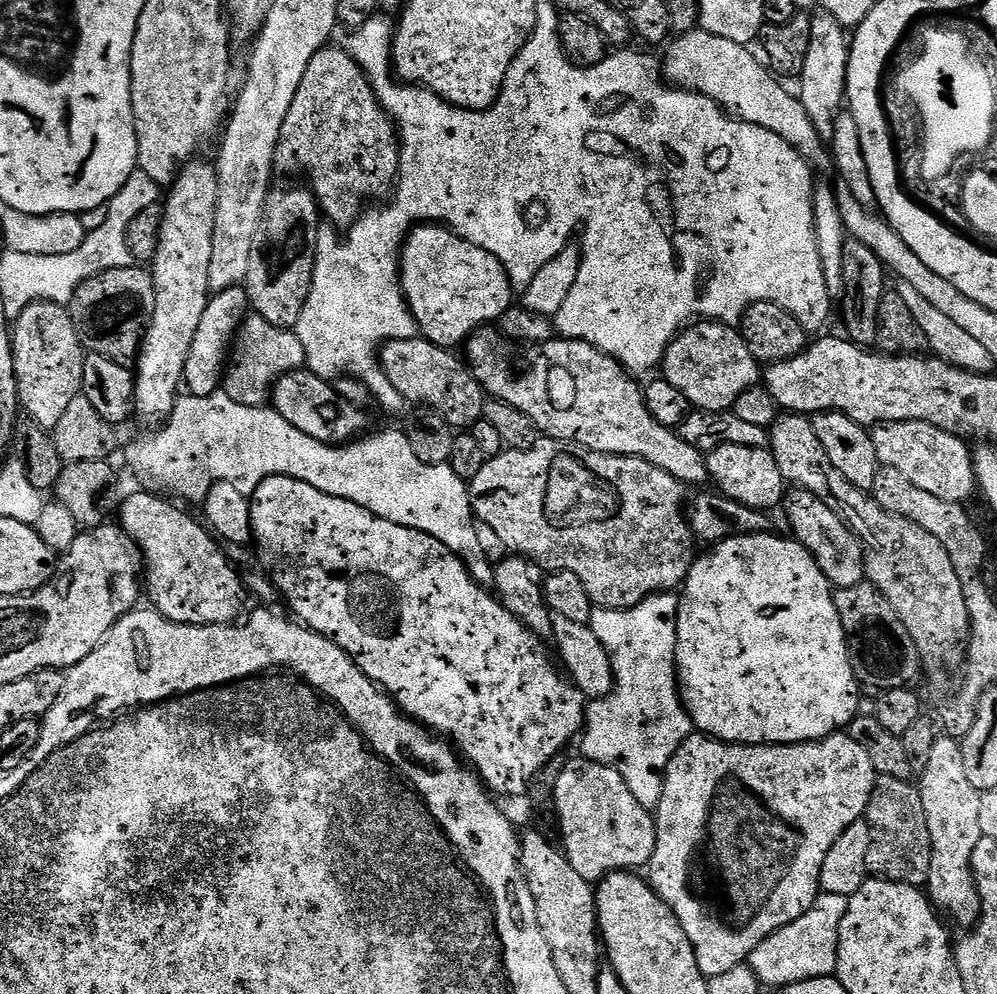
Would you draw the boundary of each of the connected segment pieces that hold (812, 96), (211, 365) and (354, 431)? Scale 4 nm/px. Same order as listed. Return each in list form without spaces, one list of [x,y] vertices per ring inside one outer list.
[[[816,14],[811,17],[810,50],[806,50],[806,66],[802,66],[798,77],[800,89],[798,95],[802,106],[806,106],[806,114],[810,114],[810,122],[814,122],[814,130],[821,138],[831,137],[834,122],[846,104],[846,74],[848,73],[848,50],[850,47],[849,33],[841,27],[833,16]]]
[[[242,286],[215,293],[209,299],[206,311],[202,314],[202,322],[198,322],[194,343],[190,345],[190,354],[186,354],[182,384],[187,395],[206,398],[208,395],[221,391],[226,365],[230,359],[230,349],[235,341],[236,333],[239,332],[249,312],[248,292]]]
[[[307,370],[283,376],[272,388],[270,404],[278,415],[294,426],[294,430],[302,430],[302,434],[323,444],[343,446],[353,443],[369,431],[368,416],[361,405],[340,397],[329,381]]]

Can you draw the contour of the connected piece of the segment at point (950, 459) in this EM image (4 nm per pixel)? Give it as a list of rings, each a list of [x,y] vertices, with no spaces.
[[[898,422],[882,424],[871,429],[874,454],[885,468],[898,470],[902,478],[914,482],[918,490],[934,494],[934,498],[955,504],[967,501],[967,496],[977,491],[976,466],[973,453],[963,439],[930,422]]]

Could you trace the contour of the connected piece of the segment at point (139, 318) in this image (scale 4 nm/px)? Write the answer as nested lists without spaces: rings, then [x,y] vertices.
[[[133,266],[110,270],[88,280],[74,294],[67,309],[85,353],[132,366],[135,365],[140,348],[144,345],[144,336],[152,325],[155,305],[156,291],[152,285],[151,271]]]

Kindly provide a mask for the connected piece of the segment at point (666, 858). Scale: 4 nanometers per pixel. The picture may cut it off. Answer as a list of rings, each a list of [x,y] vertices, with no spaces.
[[[693,734],[682,742],[682,746],[678,746],[674,758],[670,758],[668,769],[664,772],[662,798],[654,810],[656,845],[646,869],[646,876],[652,889],[675,914],[686,938],[690,940],[703,976],[711,978],[726,974],[726,970],[741,967],[747,961],[748,955],[766,938],[770,938],[770,934],[782,930],[782,926],[802,918],[802,914],[810,910],[816,897],[821,895],[822,862],[826,862],[830,846],[834,846],[834,842],[842,838],[847,828],[864,819],[864,812],[874,794],[877,775],[874,762],[870,762],[870,756],[864,746],[854,742],[854,738],[846,734],[825,736],[823,740],[811,740],[809,744],[728,744],[724,740]]]

